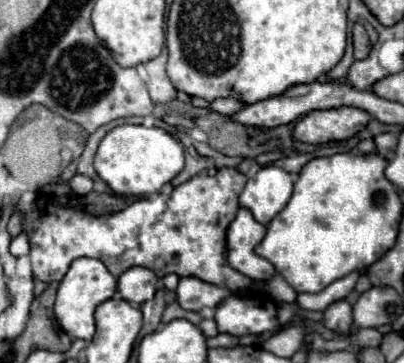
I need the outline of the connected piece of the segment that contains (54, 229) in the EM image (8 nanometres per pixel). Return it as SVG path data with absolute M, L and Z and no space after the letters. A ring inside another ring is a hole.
M219 169L215 177L195 175L187 183L175 187L170 197L155 193L153 197L137 199L119 213L99 217L85 213L83 207L47 203L45 211L35 207L35 203L19 203L17 211L25 213L23 229L31 239L29 259L33 275L43 283L61 281L71 261L91 257L103 261L115 277L139 265L155 271L157 277L167 273L177 273L179 277L193 275L207 283L215 283L217 287L225 287L235 295L247 291L253 281L225 261L227 227L239 209L237 199L247 177L237 169Z

